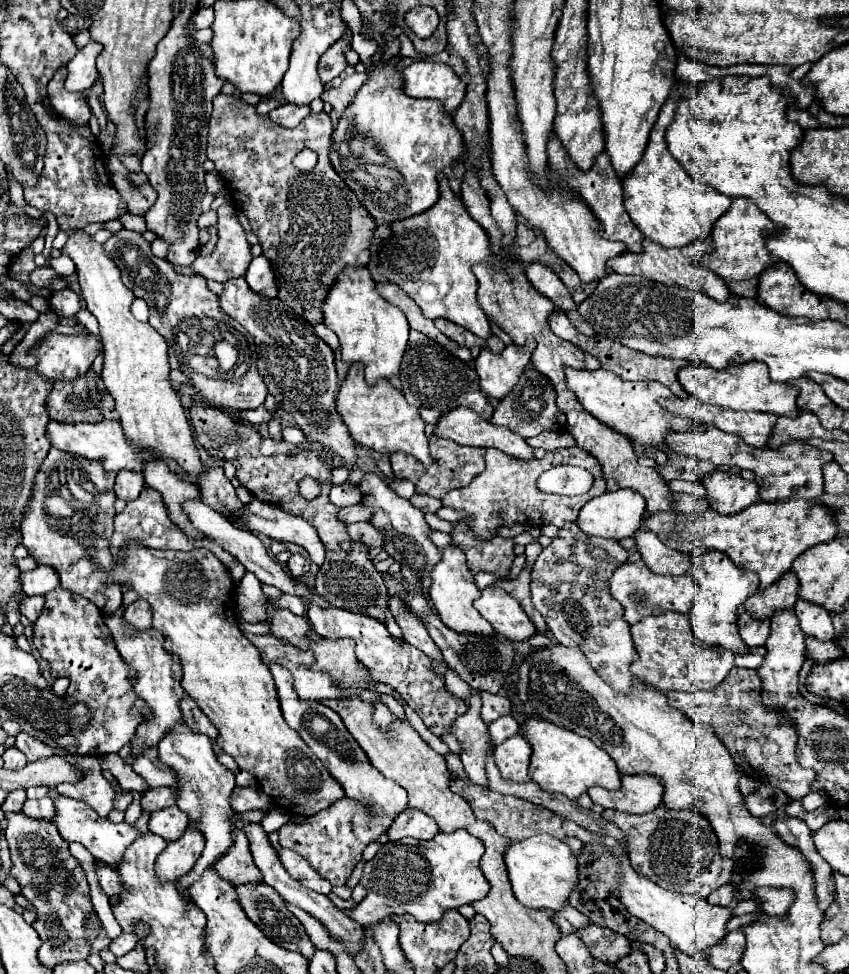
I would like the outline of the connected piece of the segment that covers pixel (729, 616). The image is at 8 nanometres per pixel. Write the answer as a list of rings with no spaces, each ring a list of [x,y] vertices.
[[[710,550],[708,554],[700,556],[698,562],[690,568],[692,578],[698,584],[698,594],[694,600],[694,606],[690,610],[692,620],[692,632],[700,644],[706,646],[720,646],[730,650],[732,654],[748,654],[748,646],[738,634],[738,608],[746,602],[748,596],[752,596],[758,590],[758,580],[752,576],[752,572],[744,572],[742,568],[736,568],[724,552]]]

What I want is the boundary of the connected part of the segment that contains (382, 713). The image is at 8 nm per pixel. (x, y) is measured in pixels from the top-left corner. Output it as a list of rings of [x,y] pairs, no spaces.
[[[376,704],[376,716],[374,716],[374,720],[376,720],[376,724],[380,726],[380,728],[386,728],[392,720],[394,720],[396,716],[388,710],[388,706],[386,704]]]

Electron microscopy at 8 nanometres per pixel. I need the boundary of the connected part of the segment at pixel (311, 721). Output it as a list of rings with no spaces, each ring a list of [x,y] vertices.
[[[268,664],[268,668],[276,680],[276,688],[278,688],[278,696],[280,696],[280,708],[282,708],[286,724],[290,728],[294,728],[302,736],[302,740],[310,746],[310,750],[322,760],[326,770],[342,784],[346,796],[352,800],[358,800],[358,802],[366,802],[370,808],[372,806],[384,808],[384,812],[388,812],[388,816],[392,820],[400,812],[404,812],[406,802],[408,802],[408,794],[396,782],[384,778],[380,772],[376,772],[376,768],[372,768],[372,764],[366,760],[364,750],[356,744],[352,734],[346,730],[342,718],[332,708],[328,708],[324,704],[300,700],[296,690],[294,690],[294,684],[292,684],[292,674],[284,666]]]

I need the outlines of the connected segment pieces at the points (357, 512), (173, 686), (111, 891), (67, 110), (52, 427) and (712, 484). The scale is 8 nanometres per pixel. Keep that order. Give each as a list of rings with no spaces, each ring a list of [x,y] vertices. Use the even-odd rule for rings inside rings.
[[[356,504],[356,506],[348,506],[348,508],[342,508],[340,510],[340,520],[342,522],[366,522],[370,520],[372,516],[372,510],[368,506],[362,506],[362,504]]]
[[[124,608],[116,610],[114,614],[108,614],[108,612],[102,612],[102,618],[104,618],[104,624],[108,626],[112,638],[114,638],[114,644],[116,644],[116,650],[120,652],[122,660],[132,666],[136,672],[138,672],[138,678],[134,680],[134,688],[136,688],[136,694],[142,696],[142,700],[150,706],[152,710],[152,718],[148,718],[136,732],[134,740],[132,740],[132,750],[130,750],[130,756],[124,760],[128,766],[134,764],[134,758],[138,754],[142,754],[142,750],[146,748],[152,748],[152,746],[158,746],[158,740],[162,740],[162,736],[166,736],[178,720],[182,720],[182,712],[180,712],[180,700],[184,696],[184,688],[180,686],[180,680],[182,680],[182,668],[180,668],[180,660],[166,652],[164,650],[164,638],[160,632],[156,632],[154,628],[150,630],[132,630],[130,626],[126,628],[126,622],[122,620],[124,616]]]
[[[96,866],[96,868],[98,868],[100,886],[102,886],[102,890],[104,890],[108,896],[120,894],[120,892],[124,890],[124,888],[122,888],[122,880],[120,880],[118,870],[110,870],[108,866]]]
[[[62,66],[62,68],[56,70],[54,78],[48,82],[48,98],[50,98],[50,104],[66,120],[70,120],[74,124],[88,124],[90,114],[92,114],[88,102],[82,98],[82,94],[68,92],[64,88],[64,76],[66,76],[66,68]]]
[[[50,420],[48,422],[48,428],[46,428],[46,438],[50,440],[52,448],[64,450],[64,452],[72,452],[72,454],[84,456],[88,460],[100,460],[104,464],[104,468],[108,468],[112,472],[120,472],[122,468],[140,472],[142,470],[142,464],[146,460],[152,460],[154,458],[150,452],[138,452],[136,454],[134,448],[126,442],[120,422],[112,422],[112,420],[102,420],[102,422],[96,422],[96,424],[88,424],[88,422],[64,424],[64,422]]]
[[[714,470],[702,476],[706,500],[712,510],[720,514],[736,514],[758,500],[758,484],[744,480],[740,474]]]

